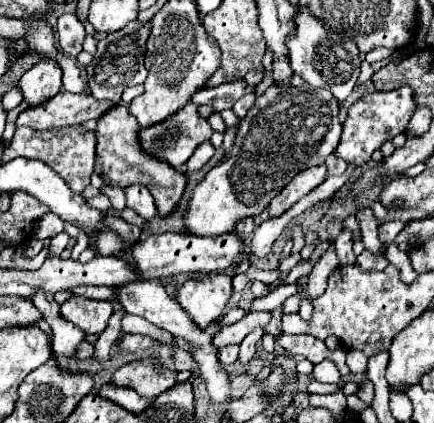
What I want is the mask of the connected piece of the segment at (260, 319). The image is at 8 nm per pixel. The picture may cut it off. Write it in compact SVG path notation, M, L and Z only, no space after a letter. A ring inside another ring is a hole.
M249 312L245 314L239 322L221 328L215 336L213 336L213 346L217 346L217 350L221 346L229 346L229 344L241 344L241 340L255 328L255 326L267 326L267 322L271 320L269 312Z

